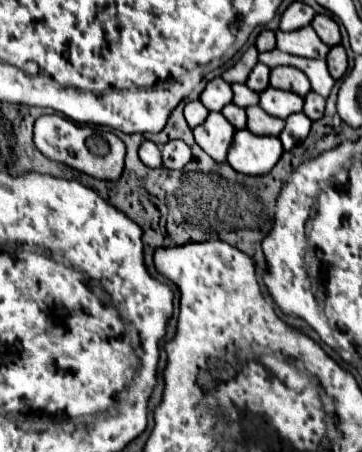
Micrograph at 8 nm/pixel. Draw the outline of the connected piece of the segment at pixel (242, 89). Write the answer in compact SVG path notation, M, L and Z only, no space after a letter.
M234 84L232 86L234 90L234 104L240 106L240 108L248 108L248 106L254 106L258 104L258 94L254 90L250 90L246 84Z

